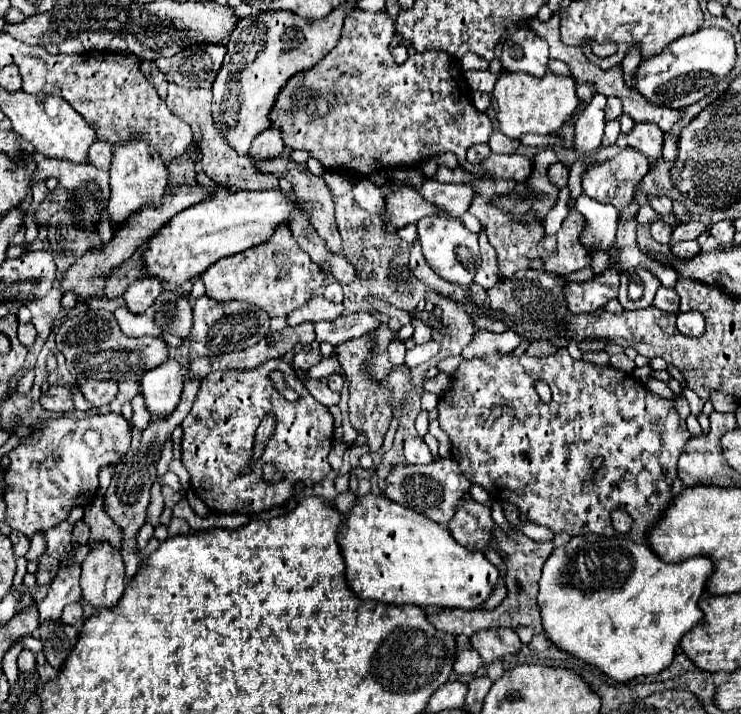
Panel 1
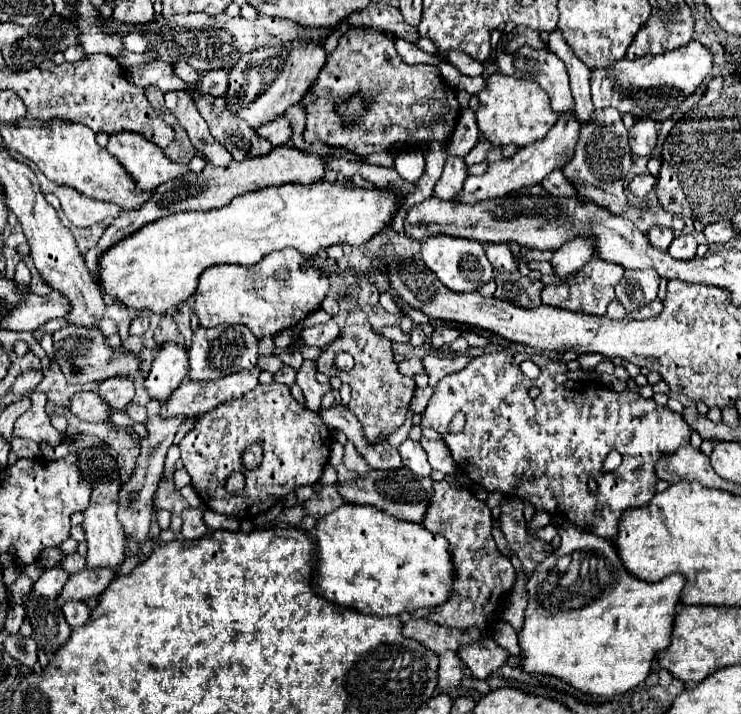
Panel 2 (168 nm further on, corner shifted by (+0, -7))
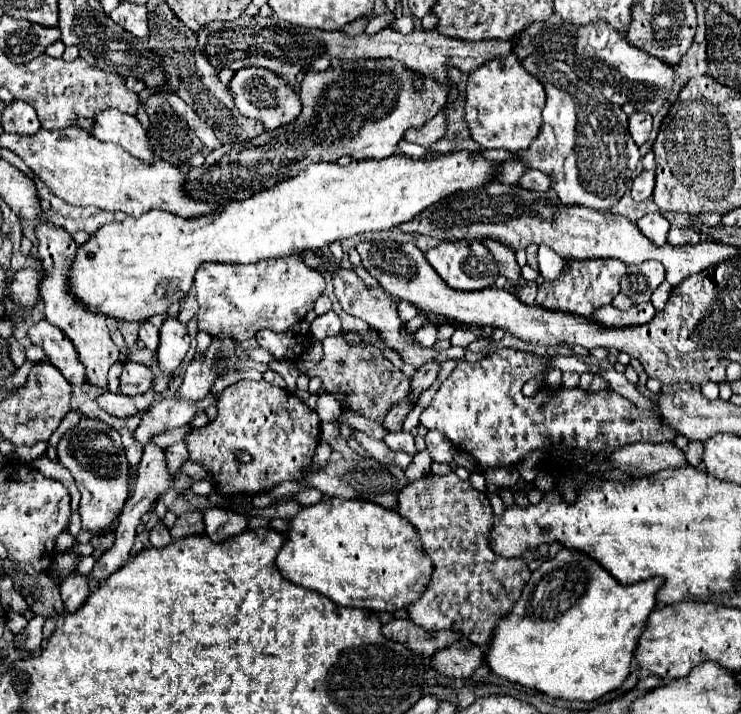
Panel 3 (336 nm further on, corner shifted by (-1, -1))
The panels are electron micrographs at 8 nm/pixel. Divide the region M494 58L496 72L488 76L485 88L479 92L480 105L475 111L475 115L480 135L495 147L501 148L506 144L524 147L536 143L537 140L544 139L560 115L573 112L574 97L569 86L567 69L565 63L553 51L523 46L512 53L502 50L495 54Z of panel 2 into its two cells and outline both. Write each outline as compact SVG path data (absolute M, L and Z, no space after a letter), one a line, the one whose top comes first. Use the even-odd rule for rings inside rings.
M523 46L512 53L502 50L495 54L494 58L496 60L496 71L500 72L500 74L537 82L539 87L549 96L551 108L558 115L573 112L574 97L569 86L567 69L565 63L553 51Z
M498 71L488 76L487 84L478 97L480 105L475 115L480 135L498 148L506 144L524 147L536 143L544 139L560 117L551 108L549 96L537 82L500 74Z

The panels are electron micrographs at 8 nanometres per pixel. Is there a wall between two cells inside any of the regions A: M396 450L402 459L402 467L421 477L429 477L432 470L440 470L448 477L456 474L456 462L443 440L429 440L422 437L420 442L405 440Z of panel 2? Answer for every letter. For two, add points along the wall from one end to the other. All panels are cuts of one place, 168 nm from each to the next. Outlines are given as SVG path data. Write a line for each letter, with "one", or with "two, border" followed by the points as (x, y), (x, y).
A: two, border (420, 442), (426, 456), (432, 469)

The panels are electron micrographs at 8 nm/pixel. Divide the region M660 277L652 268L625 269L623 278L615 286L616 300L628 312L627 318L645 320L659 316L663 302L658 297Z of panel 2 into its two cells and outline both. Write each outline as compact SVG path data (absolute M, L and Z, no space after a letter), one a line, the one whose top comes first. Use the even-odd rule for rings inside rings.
M652 268L625 269L623 278L615 286L616 300L630 313L645 307L658 297L660 277Z
M660 298L652 300L645 307L641 307L634 312L630 312L627 314L628 319L634 320L645 320L648 318L654 318L659 316L660 312L663 311L663 302Z

